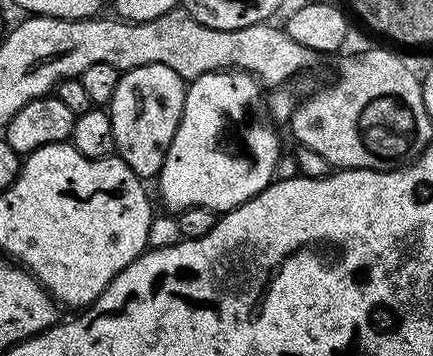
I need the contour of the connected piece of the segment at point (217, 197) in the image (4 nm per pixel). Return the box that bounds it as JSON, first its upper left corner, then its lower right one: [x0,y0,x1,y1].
[155,70,283,212]

